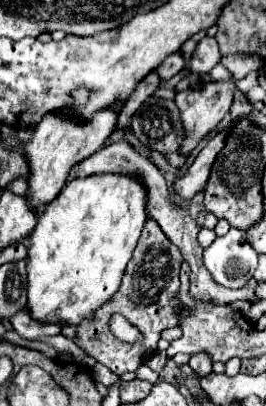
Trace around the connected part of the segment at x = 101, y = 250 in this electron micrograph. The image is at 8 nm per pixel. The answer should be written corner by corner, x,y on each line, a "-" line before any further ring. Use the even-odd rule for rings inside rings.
92,174
90,178
84,178
84,180
76,178
70,184
66,184
60,190
60,194
46,206
44,214
38,218
34,232
30,234
30,244
28,244
28,310
30,310
30,316
34,320
52,322
52,324
58,324
58,322
80,324
84,318
90,318
92,310
102,306
102,302
106,302
118,290
122,274
126,270
126,264
132,258
136,242
138,242
142,228
146,224
146,218
148,218
148,190
146,190
142,178
136,174

